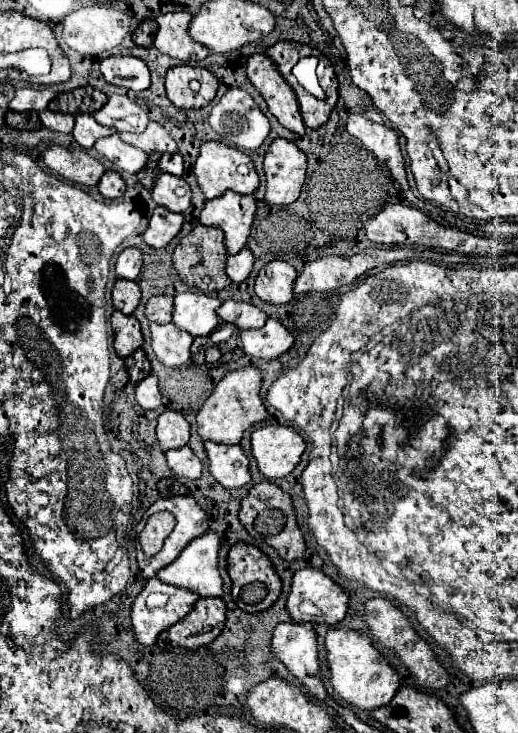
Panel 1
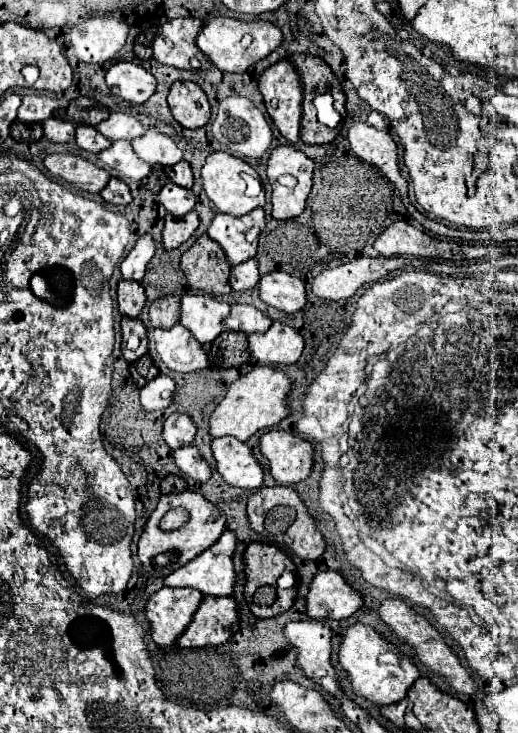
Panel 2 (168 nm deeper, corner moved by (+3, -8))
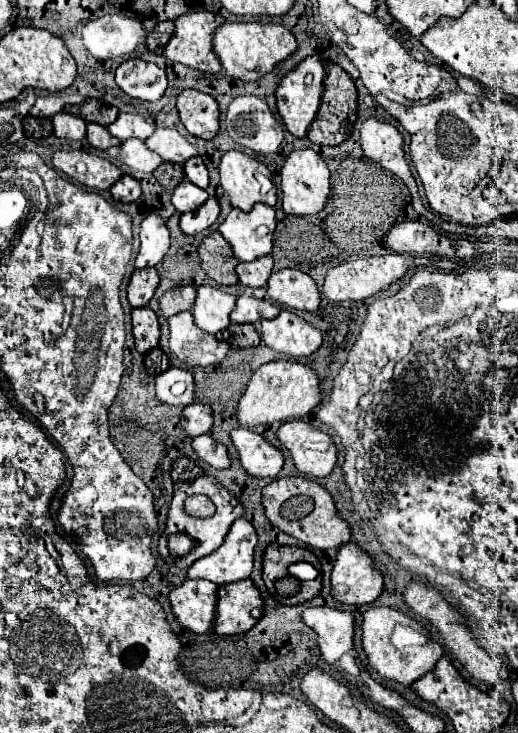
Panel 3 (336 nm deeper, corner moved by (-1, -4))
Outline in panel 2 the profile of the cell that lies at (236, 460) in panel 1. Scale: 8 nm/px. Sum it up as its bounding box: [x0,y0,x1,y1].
[211,436,263,490]

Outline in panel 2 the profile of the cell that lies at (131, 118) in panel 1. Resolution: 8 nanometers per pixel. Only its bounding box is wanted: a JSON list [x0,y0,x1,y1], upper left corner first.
[97,112,145,140]

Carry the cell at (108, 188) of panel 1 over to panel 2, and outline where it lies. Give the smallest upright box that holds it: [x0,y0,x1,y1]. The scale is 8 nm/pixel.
[101,178,131,204]

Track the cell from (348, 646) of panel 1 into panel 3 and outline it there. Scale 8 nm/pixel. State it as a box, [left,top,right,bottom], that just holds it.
[361,608,443,686]

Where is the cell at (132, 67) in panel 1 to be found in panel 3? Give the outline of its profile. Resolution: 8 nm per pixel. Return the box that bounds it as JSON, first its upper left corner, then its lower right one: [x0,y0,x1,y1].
[115,58,167,100]

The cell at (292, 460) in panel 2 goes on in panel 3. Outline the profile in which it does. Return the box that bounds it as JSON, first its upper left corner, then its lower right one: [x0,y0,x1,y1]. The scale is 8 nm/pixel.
[277,420,337,478]

